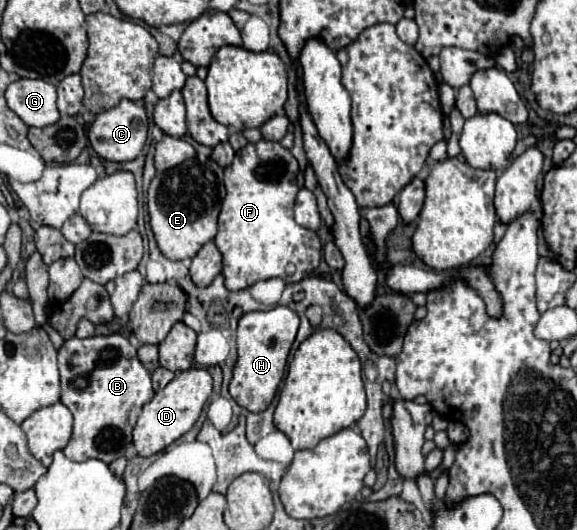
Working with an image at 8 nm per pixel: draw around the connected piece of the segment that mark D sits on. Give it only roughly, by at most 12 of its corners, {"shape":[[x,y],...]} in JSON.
{"shape":[[179,372],[133,430],[139,456],[153,456],[197,422],[213,380]]}

